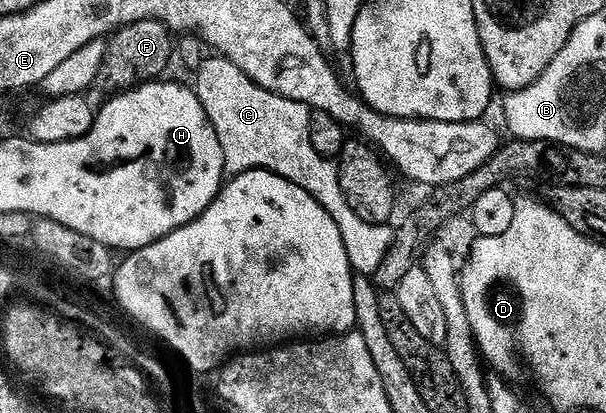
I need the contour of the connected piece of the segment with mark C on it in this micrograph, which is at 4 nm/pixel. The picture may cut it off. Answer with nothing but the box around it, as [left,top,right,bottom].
[195,58,394,277]

